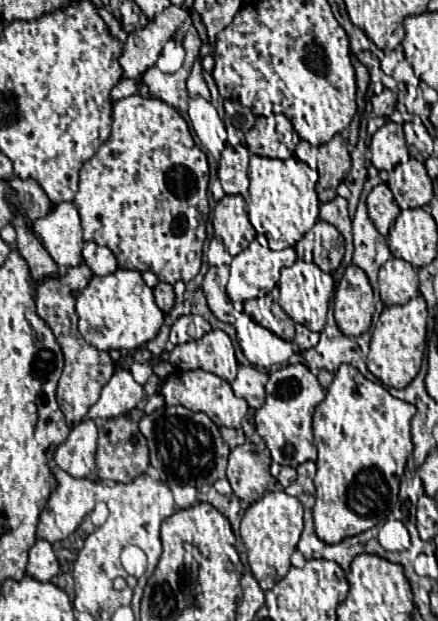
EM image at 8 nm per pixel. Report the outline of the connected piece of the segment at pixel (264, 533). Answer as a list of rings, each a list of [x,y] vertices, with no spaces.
[[[284,491],[266,493],[246,509],[246,515],[242,517],[240,525],[240,535],[248,553],[248,565],[262,591],[272,589],[288,573],[290,557],[296,551],[300,533],[304,529],[302,513],[304,513],[302,503],[296,497],[286,495]]]

